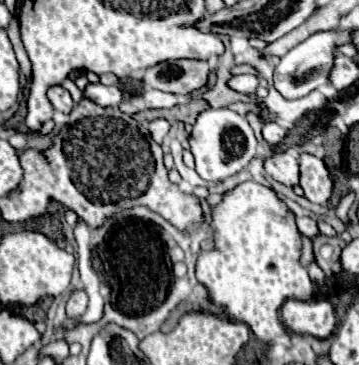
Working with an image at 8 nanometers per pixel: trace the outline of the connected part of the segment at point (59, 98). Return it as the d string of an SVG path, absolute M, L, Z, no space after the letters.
M51 86L47 90L47 98L49 102L53 104L55 110L61 110L61 112L69 112L73 108L73 100L69 96L69 92L63 88L63 86Z

